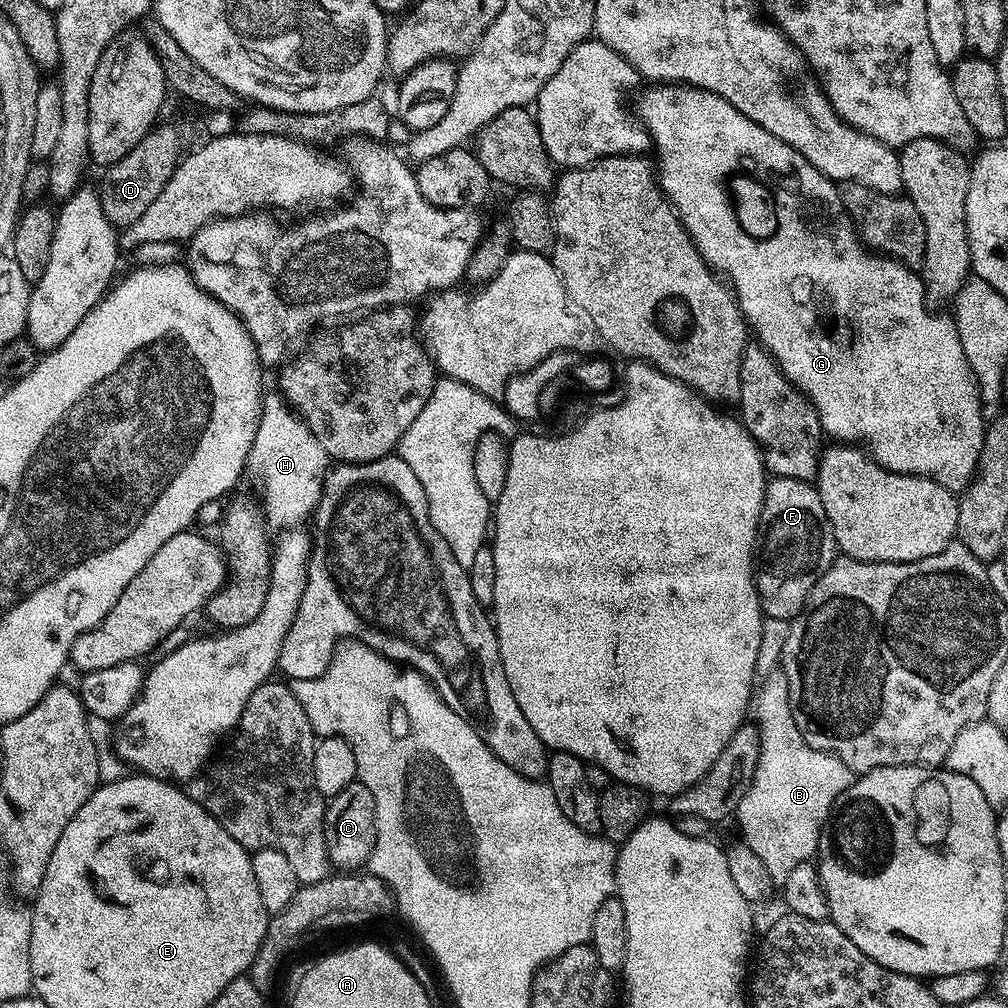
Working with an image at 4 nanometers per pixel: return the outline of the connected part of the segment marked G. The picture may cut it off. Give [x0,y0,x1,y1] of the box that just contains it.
[638,86,986,493]

